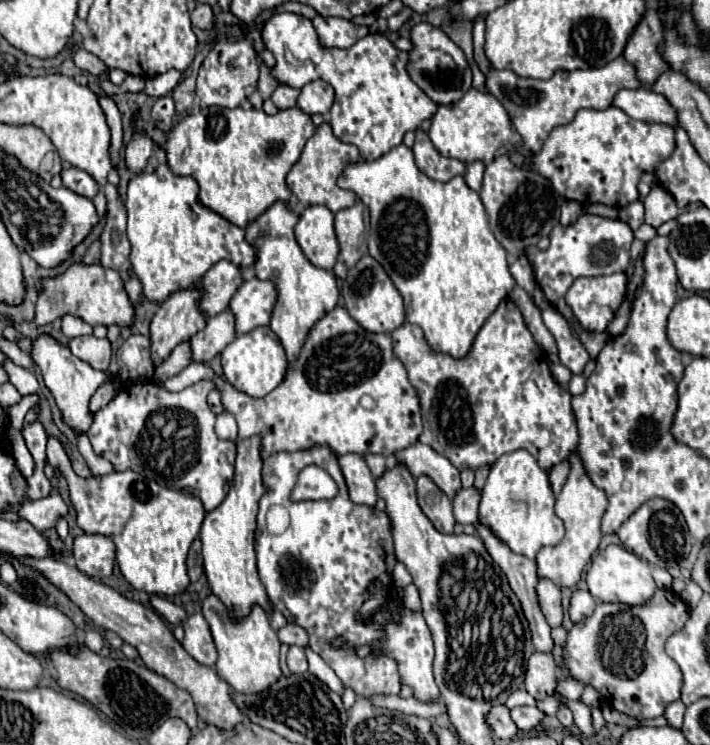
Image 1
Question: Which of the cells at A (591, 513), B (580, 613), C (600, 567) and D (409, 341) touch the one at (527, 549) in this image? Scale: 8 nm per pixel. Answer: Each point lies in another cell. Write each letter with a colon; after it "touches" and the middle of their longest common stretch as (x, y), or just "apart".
A: touches (563, 525)
B: apart
C: apart
D: touches (528, 452)

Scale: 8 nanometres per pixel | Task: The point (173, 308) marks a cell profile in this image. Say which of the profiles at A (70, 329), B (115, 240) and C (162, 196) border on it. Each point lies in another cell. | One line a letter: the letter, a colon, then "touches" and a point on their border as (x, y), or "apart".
A: apart
B: apart
C: touches (175, 292)

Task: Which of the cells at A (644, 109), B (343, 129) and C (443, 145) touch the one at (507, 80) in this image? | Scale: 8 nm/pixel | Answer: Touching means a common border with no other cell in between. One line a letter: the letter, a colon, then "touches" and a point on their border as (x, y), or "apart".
A: touches (625, 88)
B: apart
C: touches (508, 115)

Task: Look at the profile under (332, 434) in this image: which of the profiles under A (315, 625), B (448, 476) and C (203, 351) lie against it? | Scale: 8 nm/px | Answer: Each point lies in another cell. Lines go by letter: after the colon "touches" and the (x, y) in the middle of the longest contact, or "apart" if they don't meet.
A: touches (304, 449)
B: touches (403, 448)
C: touches (198, 362)

